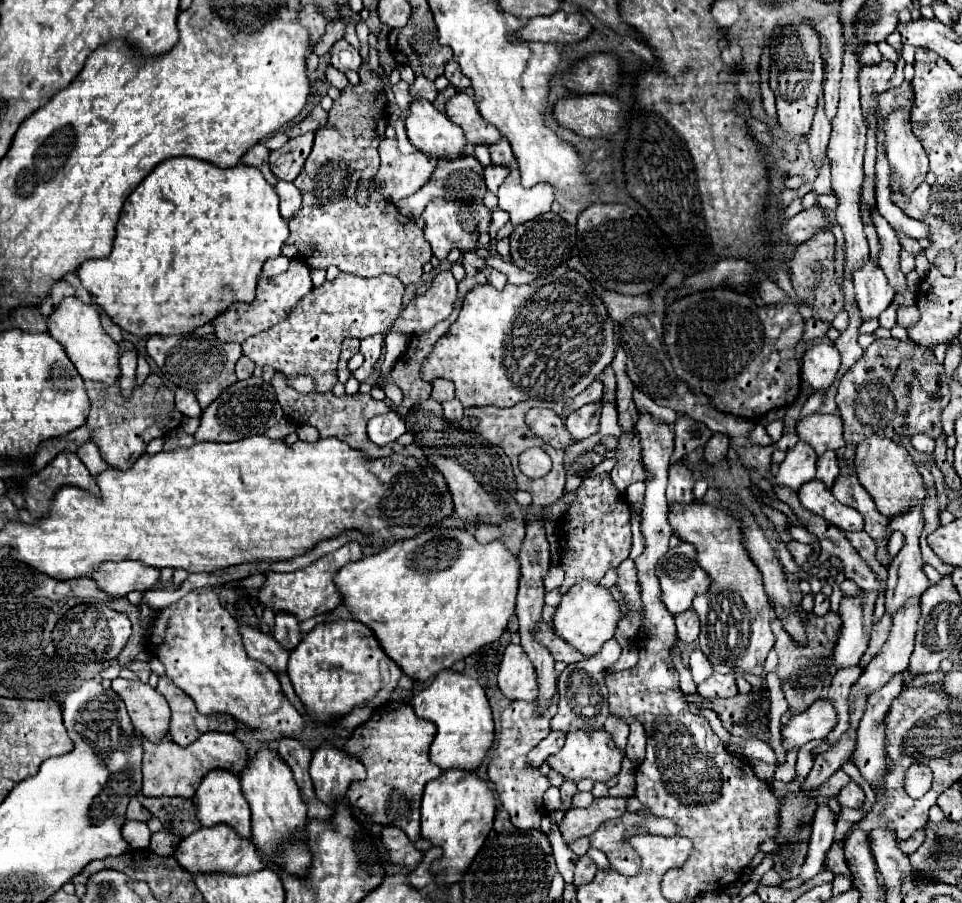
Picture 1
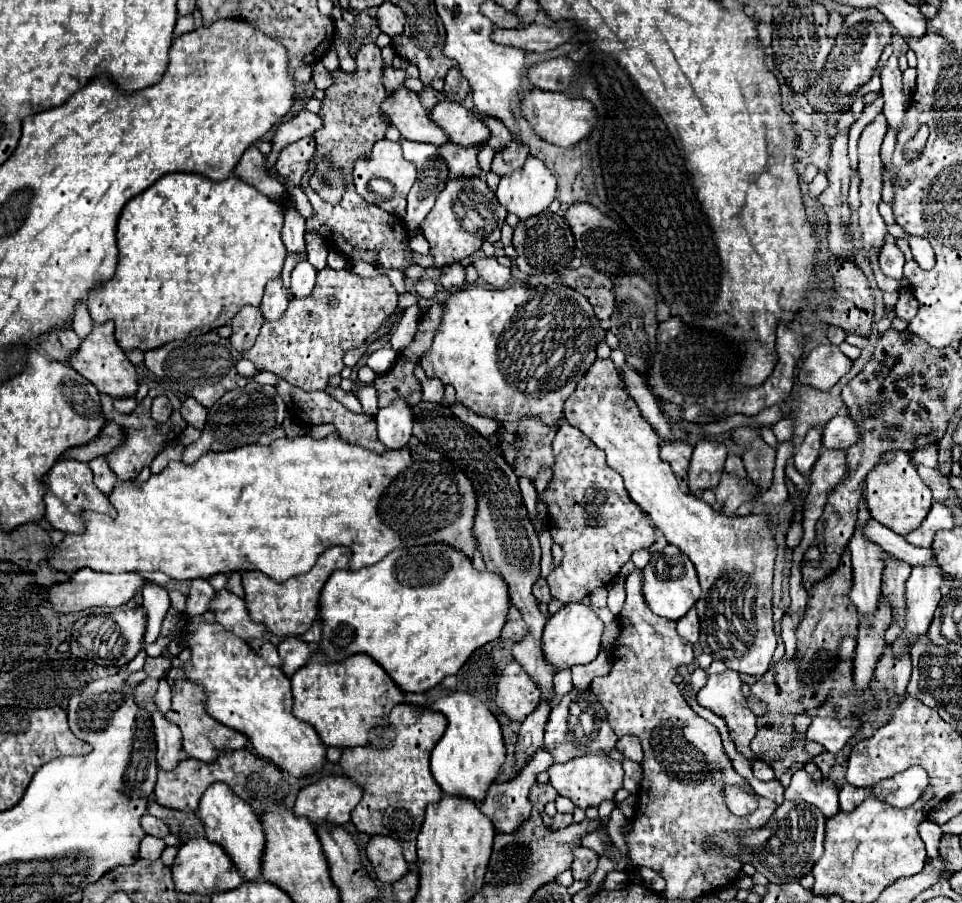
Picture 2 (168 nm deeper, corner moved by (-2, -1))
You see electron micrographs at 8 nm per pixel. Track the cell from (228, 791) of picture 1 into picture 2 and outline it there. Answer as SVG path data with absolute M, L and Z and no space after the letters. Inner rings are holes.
M218 781L204 791L196 815L204 823L206 837L226 849L226 853L230 855L238 871L242 871L246 881L262 877L260 875L260 855L264 849L264 831L262 831L260 819L254 815L252 807L244 799L236 797L234 791L230 791L226 783Z

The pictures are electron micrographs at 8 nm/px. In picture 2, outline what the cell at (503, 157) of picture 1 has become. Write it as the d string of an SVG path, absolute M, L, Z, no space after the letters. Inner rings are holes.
M482 117L482 119L486 121L486 125L488 125L490 133L492 133L492 139L488 141L488 145L490 145L494 151L500 151L500 149L508 147L510 141L512 141L510 131L508 131L500 121L496 121L496 119L488 119L488 117Z

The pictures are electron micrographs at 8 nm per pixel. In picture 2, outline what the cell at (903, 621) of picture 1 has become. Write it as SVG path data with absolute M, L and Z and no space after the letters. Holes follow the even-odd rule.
M912 567L912 575L906 581L906 625L892 643L894 657L910 653L918 635L928 631L940 601L940 583L938 567Z

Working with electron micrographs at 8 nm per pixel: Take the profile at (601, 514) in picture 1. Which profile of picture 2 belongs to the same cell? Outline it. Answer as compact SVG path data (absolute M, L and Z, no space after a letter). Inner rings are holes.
M570 423L558 427L554 449L554 479L540 495L552 517L552 537L564 551L562 563L546 577L550 593L562 603L588 597L592 589L608 585L636 549L654 543L654 529L640 507L630 499L622 477L608 467L604 451Z

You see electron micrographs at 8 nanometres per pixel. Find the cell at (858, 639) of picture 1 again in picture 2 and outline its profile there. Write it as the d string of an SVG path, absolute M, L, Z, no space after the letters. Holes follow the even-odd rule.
M860 501L860 519L858 527L848 543L848 549L852 551L852 589L848 593L852 605L856 611L864 617L874 615L880 601L880 571L884 569L884 551L876 547L876 543L864 539L862 525L870 519L866 501Z

